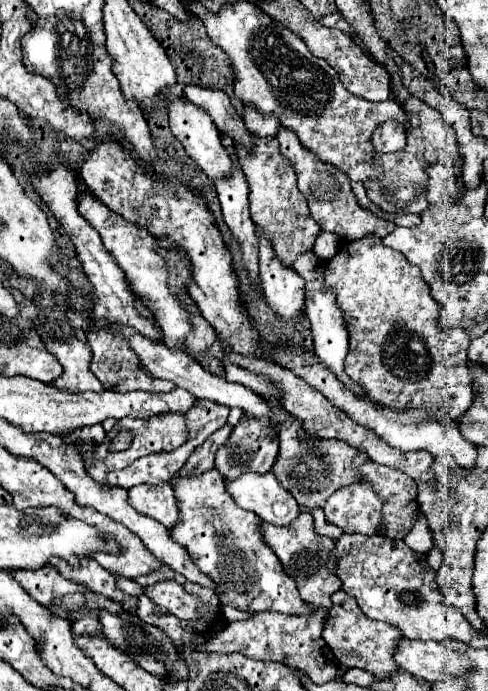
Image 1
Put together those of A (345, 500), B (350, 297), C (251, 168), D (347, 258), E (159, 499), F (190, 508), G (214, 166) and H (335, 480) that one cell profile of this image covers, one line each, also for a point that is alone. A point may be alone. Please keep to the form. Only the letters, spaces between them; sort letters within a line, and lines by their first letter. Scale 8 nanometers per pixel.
A
B D
C
E
F
G
H

